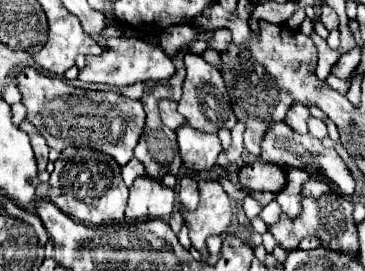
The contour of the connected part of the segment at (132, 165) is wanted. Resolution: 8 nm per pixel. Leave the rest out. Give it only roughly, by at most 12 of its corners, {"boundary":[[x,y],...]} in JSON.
{"boundary":[[137,159],[121,167],[121,175],[129,187],[145,173]]}

